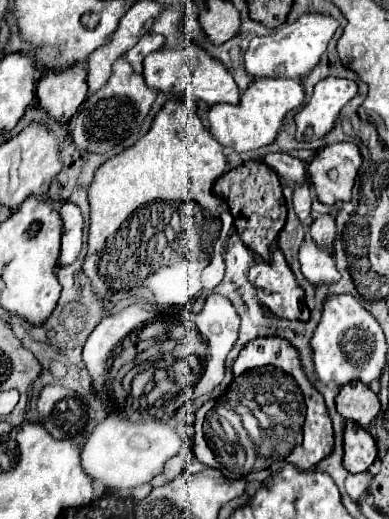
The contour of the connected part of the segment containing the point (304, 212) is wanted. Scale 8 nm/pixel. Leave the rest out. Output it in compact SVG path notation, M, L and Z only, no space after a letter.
M296 184L294 186L294 194L292 194L292 202L294 202L294 212L296 216L306 222L310 218L310 206L312 206L312 194L308 184Z

